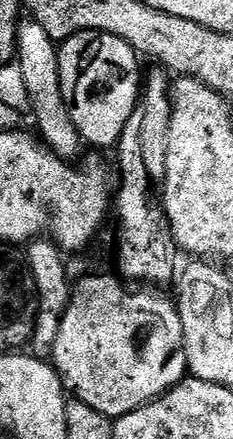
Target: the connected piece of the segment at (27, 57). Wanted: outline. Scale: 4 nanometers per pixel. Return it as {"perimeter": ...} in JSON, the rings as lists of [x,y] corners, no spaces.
{"perimeter":[[[34,19],[21,20],[16,31],[16,57],[22,67],[22,80],[26,82],[26,92],[30,94],[30,113],[31,116],[36,116],[36,125],[40,128],[38,133],[43,144],[65,159],[76,159],[76,156],[79,158],[82,138],[74,127],[74,119],[70,119],[70,111],[62,95],[58,45],[50,39],[50,35],[46,35],[42,23]]]}

